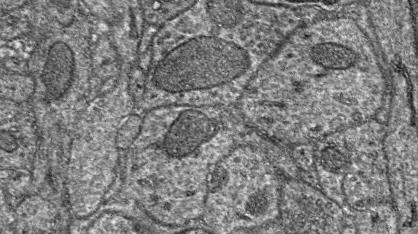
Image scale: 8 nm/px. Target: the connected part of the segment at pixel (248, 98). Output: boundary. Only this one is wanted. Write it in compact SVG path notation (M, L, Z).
M345 16L333 19L321 18L313 23L303 24L297 28L283 42L277 52L262 64L253 78L248 82L246 89L237 103L237 107L250 125L272 138L278 139L289 146L294 146L297 144L315 143L315 141L332 132L344 130L373 118L381 108L384 95L389 87L388 76L380 68L370 41L356 22Z

